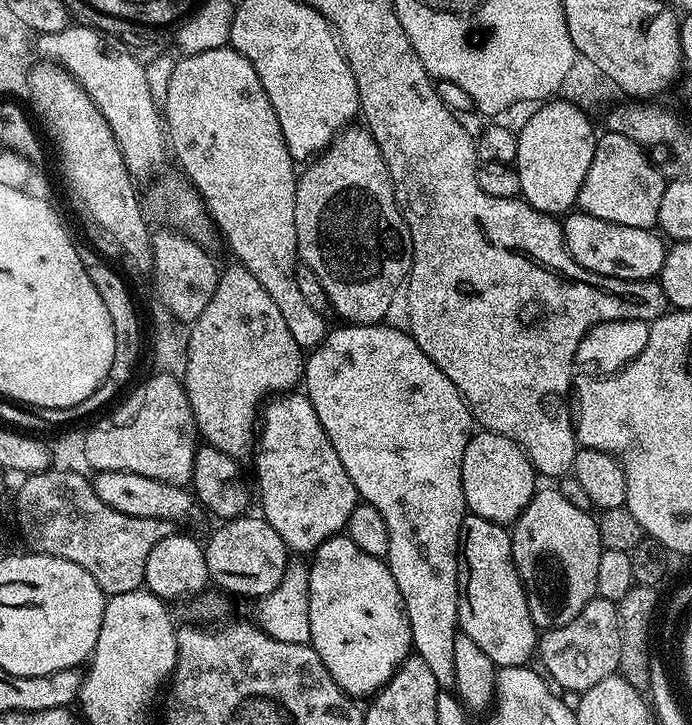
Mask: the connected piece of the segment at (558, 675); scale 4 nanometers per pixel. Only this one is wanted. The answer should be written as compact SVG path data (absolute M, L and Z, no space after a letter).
M594 598L574 622L549 628L538 640L538 659L545 663L552 679L568 694L585 692L590 686L598 686L602 678L617 675L620 653L617 601L614 600Z

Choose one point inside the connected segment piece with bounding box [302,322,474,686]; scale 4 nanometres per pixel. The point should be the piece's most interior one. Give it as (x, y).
(401, 427)

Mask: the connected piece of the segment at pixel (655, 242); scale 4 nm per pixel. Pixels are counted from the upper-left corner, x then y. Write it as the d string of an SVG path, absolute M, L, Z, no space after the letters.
M579 210L565 215L562 227L564 244L578 266L594 274L623 280L651 280L659 277L664 265L666 244L653 229L618 226L618 222L606 222Z

